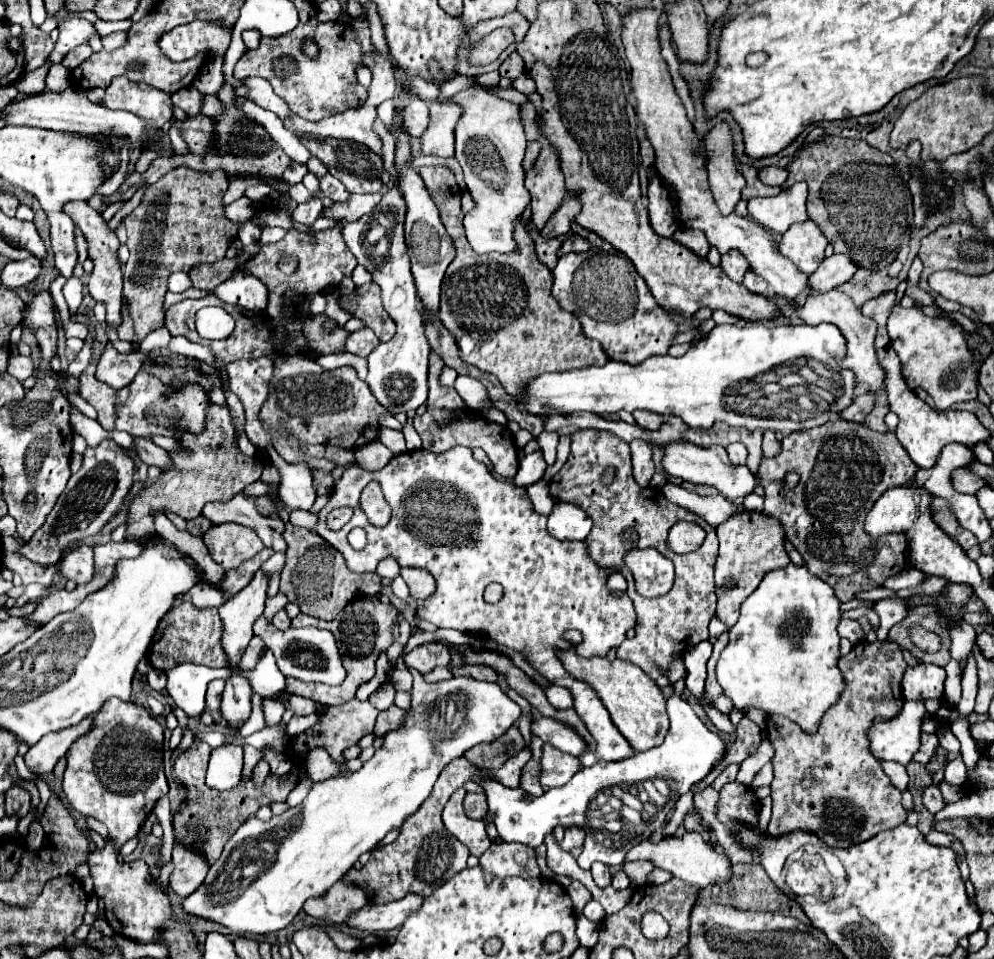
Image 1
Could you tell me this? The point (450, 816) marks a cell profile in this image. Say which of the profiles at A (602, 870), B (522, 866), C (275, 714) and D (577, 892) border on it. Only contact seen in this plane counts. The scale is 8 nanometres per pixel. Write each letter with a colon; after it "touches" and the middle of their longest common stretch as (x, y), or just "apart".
A: apart
B: touches (486, 850)
C: apart
D: apart

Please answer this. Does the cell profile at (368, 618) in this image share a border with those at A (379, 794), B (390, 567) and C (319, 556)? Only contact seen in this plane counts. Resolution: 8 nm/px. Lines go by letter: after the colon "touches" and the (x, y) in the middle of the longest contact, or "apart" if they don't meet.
A: apart
B: apart
C: touches (346, 606)

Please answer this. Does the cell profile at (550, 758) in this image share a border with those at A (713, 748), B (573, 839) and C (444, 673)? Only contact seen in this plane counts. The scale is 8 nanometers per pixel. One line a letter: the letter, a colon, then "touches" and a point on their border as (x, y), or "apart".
A: touches (566, 782)
B: apart
C: apart

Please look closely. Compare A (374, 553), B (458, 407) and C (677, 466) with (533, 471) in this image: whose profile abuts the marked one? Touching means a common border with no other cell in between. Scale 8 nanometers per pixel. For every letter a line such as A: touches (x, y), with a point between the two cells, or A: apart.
A: touches (517, 486)
B: touches (517, 470)
C: apart

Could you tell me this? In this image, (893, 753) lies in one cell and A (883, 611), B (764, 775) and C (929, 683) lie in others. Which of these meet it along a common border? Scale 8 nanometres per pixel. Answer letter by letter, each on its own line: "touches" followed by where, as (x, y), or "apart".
A: apart
B: apart
C: touches (915, 700)

